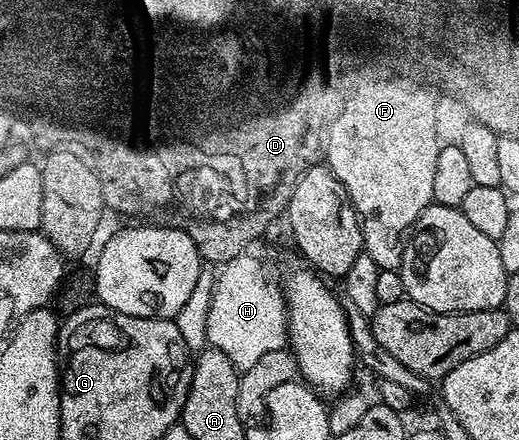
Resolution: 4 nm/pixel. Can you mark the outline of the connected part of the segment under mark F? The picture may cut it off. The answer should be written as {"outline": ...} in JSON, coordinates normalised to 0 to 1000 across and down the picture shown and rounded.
{"outline":[[[703,170],[694,177],[692,191],[676,195],[678,214],[665,225],[632,311],[628,302],[628,373],[671,436],[671,450],[694,493],[701,573],[728,598],[732,614],[769,611],[778,577],[775,541],[800,514],[809,482],[834,464],[836,370],[844,370],[834,309],[834,245],[827,223],[803,202],[802,191],[740,175],[723,193],[717,182],[715,173]]]}

